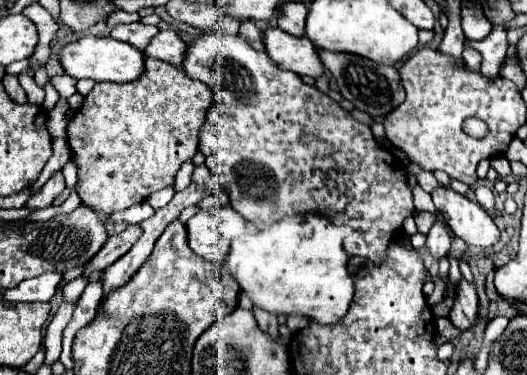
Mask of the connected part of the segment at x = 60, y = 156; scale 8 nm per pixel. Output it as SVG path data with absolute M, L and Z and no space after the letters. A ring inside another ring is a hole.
M56 138L52 143L52 156L49 158L46 166L42 170L40 177L34 183L31 189L31 195L34 195L40 190L57 170L61 170L71 158L72 153L66 138Z

